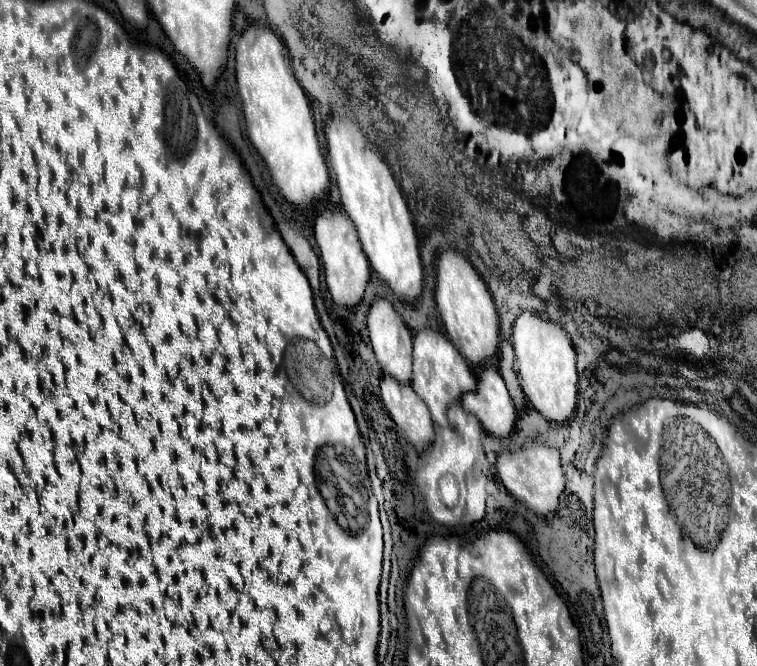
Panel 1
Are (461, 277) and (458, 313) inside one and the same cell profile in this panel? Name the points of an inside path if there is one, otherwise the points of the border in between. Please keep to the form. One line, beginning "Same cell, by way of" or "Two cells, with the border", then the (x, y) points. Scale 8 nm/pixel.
Same cell, by way of (461, 295)

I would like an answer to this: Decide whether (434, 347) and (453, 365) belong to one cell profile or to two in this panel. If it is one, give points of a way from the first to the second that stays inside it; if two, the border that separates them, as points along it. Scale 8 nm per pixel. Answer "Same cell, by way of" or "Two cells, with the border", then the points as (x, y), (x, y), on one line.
Same cell, by way of (445, 355)

